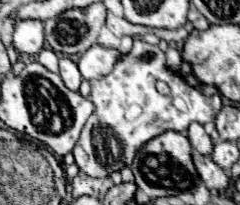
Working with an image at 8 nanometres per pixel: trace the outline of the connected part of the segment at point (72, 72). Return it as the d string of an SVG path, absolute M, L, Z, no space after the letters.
M62 55L62 59L60 59L60 77L68 89L78 91L82 75L78 75L78 65L68 55Z

